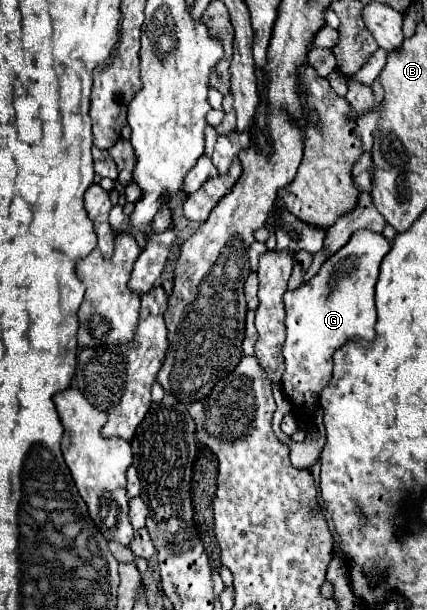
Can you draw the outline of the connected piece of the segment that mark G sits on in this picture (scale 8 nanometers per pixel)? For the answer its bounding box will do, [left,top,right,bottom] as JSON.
[281,229,391,425]

